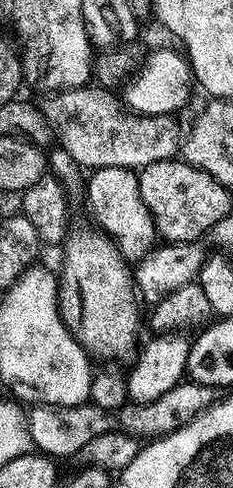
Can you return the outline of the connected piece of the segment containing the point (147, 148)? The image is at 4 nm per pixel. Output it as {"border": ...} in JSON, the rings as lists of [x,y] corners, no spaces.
{"border":[[[84,86],[74,88],[68,92],[56,92],[50,97],[51,100],[45,104],[45,111],[54,129],[63,142],[62,151],[67,152],[75,163],[87,170],[97,168],[129,168],[138,170],[149,166],[153,162],[162,160],[174,160],[180,155],[181,145],[185,139],[184,129],[179,129],[174,115],[140,115],[132,111],[122,99],[114,95],[112,89],[102,86]]]}

